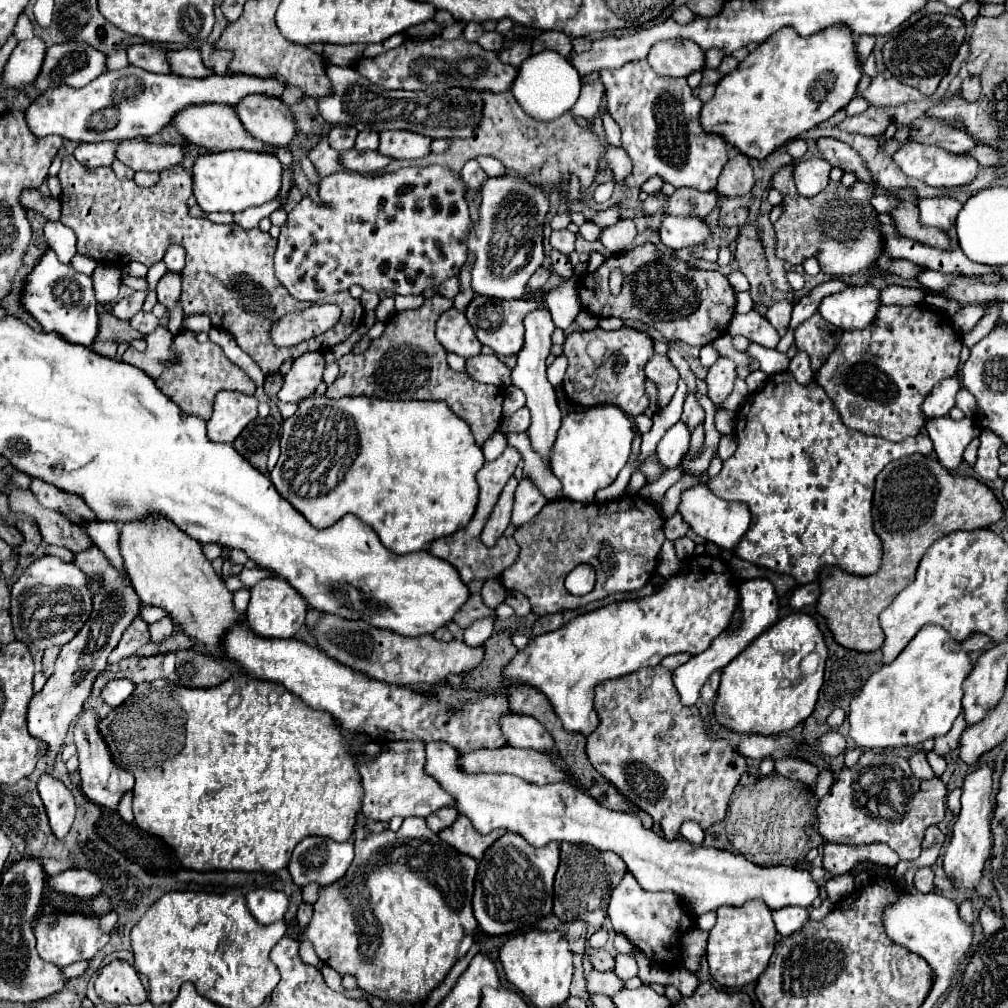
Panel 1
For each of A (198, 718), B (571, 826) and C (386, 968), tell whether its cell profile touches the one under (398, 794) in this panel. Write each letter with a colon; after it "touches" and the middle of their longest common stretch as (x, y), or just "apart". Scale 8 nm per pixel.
A: touches (362, 786)
B: touches (434, 777)
C: touches (415, 816)

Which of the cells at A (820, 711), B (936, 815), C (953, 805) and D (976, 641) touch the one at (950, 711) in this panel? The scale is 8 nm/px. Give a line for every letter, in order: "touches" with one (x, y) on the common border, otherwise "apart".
A: touches (863, 686)
B: touches (875, 750)
C: apart
D: touches (964, 649)

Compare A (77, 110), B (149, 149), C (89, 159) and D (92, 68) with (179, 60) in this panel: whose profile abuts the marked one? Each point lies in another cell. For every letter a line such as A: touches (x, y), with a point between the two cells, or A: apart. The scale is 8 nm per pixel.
A: touches (189, 77)
B: apart
C: apart
D: apart

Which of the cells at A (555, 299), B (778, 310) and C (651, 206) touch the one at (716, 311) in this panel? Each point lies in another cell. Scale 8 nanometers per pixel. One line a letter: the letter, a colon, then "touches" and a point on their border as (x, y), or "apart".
A: touches (578, 292)
B: apart
C: apart

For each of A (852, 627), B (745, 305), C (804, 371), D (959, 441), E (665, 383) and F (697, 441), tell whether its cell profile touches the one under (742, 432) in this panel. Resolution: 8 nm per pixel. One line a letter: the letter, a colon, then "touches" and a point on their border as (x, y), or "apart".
A: touches (872, 524)
B: apart
C: touches (797, 380)
D: touches (931, 441)
E: apart
F: apart

